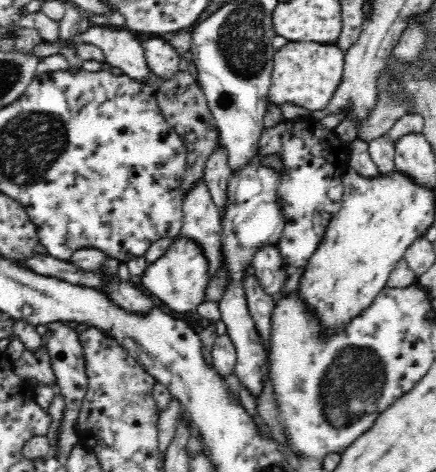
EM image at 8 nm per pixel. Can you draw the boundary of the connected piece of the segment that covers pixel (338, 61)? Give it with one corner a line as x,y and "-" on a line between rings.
289,41
277,49
267,93
269,106
279,108
283,104
297,104
310,112
323,110
341,82
344,53
336,44
315,41

